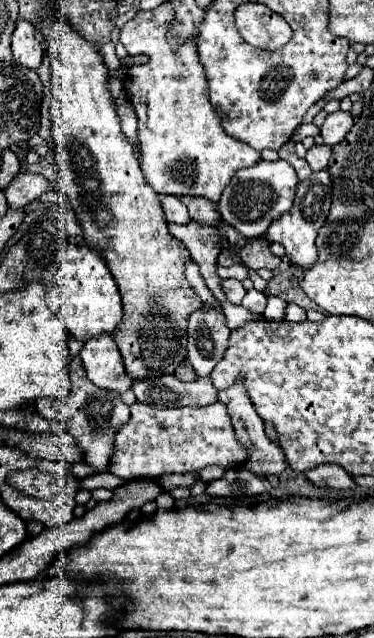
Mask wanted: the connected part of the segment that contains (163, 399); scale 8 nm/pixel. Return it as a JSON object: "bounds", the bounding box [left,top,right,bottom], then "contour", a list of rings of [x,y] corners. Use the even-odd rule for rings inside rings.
{"bounds":[133,376,217,408],"contour":[[[175,376],[143,378],[133,382],[133,392],[139,402],[153,408],[205,406],[217,400],[217,388],[211,378],[197,378],[193,382],[181,382]]]}

